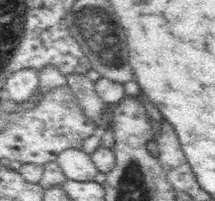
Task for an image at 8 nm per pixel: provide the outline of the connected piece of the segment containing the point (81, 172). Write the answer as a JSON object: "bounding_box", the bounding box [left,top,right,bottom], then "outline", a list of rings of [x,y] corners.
{"bounding_box":[56,149,98,182],"outline":[[[67,149],[57,155],[56,161],[68,180],[94,182],[98,175],[98,168],[86,149]]]}

